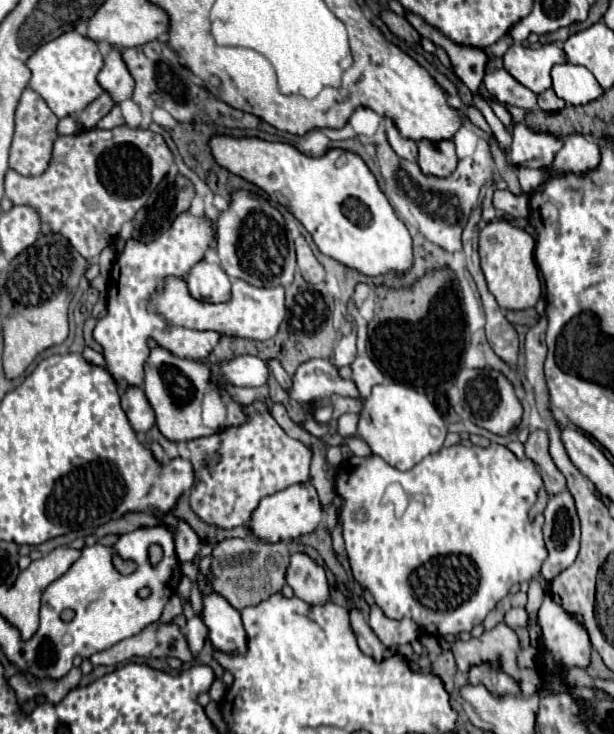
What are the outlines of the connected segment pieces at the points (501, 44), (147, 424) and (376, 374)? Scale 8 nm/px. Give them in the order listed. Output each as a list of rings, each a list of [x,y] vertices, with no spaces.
[[[509,34],[502,36],[495,44],[490,47],[484,49],[485,53],[488,57],[493,55],[502,57],[503,54],[508,50],[510,44],[513,44],[514,40],[511,38]]]
[[[130,386],[124,396],[122,396],[122,410],[126,412],[130,426],[134,428],[136,434],[144,434],[154,426],[154,414],[152,406],[144,396],[142,388]]]
[[[358,356],[352,364],[352,376],[350,380],[356,384],[358,388],[358,398],[360,400],[366,400],[370,390],[376,386],[376,384],[382,384],[384,382],[384,376],[380,374],[380,370],[376,368],[376,364],[368,358],[368,356]]]

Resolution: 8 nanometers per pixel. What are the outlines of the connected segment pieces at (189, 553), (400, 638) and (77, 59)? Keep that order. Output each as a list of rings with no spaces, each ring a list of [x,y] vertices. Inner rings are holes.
[[[164,516],[162,522],[176,532],[176,556],[178,556],[178,560],[180,562],[194,560],[196,554],[202,550],[202,540],[198,538],[198,534],[180,518]]]
[[[372,606],[368,624],[374,630],[374,634],[380,638],[380,642],[386,646],[402,646],[418,638],[418,626],[410,618],[404,618],[402,622],[390,620],[384,616],[384,612],[378,606]]]
[[[78,30],[64,32],[62,36],[46,42],[28,58],[26,64],[32,70],[28,86],[44,98],[48,108],[58,118],[64,118],[68,114],[78,114],[80,110],[84,110],[84,106],[88,106],[102,94],[96,76],[104,64],[104,58],[98,50],[98,44],[88,36],[80,34]]]

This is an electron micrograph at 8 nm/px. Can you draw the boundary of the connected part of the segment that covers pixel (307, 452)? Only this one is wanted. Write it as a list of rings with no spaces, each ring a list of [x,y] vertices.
[[[262,402],[246,406],[244,412],[248,414],[248,422],[244,426],[188,442],[190,462],[196,476],[190,490],[190,506],[204,522],[220,528],[246,524],[252,510],[264,496],[310,480],[312,448],[300,440],[292,440],[266,412]]]

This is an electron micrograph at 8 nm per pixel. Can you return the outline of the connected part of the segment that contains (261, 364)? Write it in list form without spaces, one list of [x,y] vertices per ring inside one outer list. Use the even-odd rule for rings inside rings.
[[[238,356],[230,362],[220,362],[224,382],[234,386],[264,386],[270,378],[268,364],[258,356]]]

